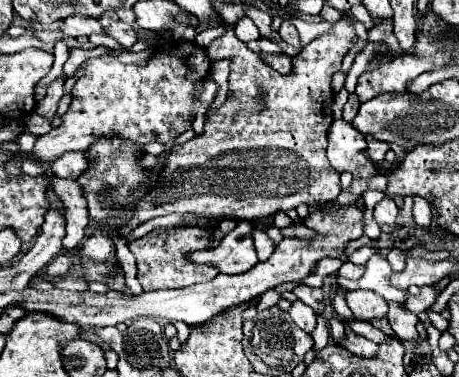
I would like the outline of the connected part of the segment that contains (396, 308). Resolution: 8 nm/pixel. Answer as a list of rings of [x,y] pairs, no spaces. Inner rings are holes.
[[[388,302],[388,308],[390,308],[388,310],[388,320],[390,320],[390,326],[396,332],[396,336],[402,342],[418,340],[418,332],[416,332],[418,318],[416,318],[416,314],[406,310],[402,302]]]

